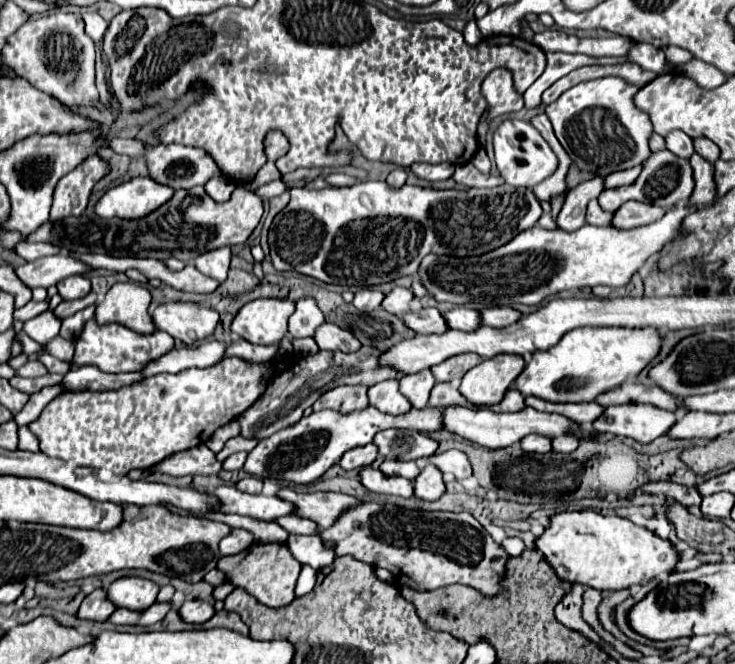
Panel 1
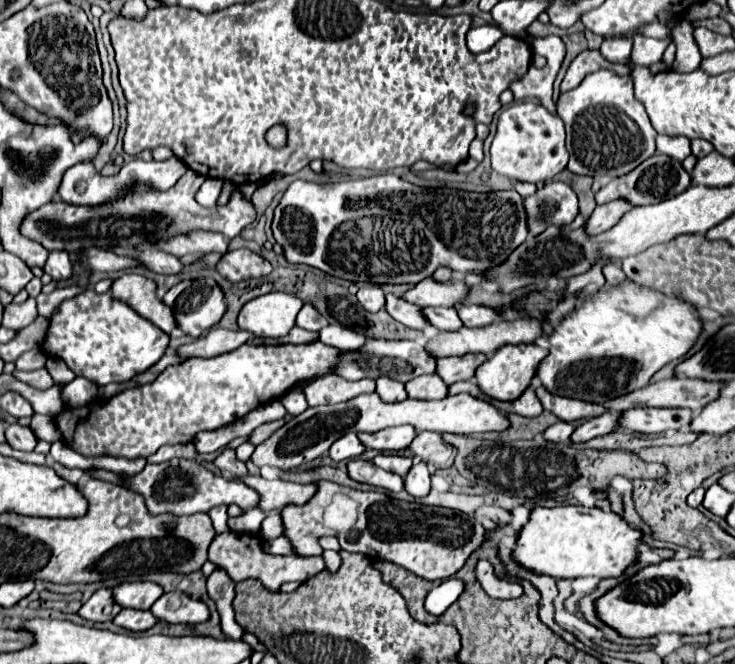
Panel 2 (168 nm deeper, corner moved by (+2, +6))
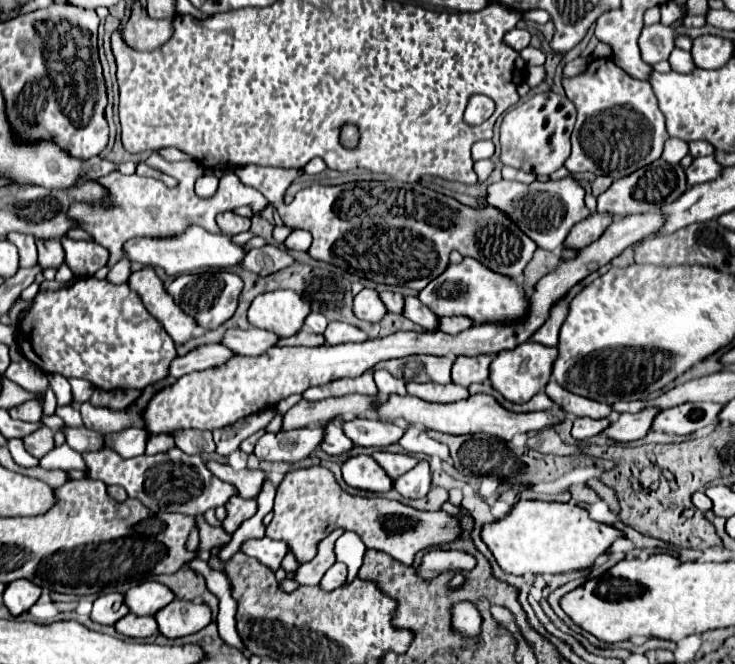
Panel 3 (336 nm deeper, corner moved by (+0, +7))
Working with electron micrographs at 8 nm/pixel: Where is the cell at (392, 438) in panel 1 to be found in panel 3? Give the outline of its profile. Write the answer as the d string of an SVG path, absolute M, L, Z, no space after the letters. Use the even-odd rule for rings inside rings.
M355 417L343 423L343 433L353 441L353 445L385 447L391 443L397 443L397 439L401 439L403 435L403 429L387 421Z

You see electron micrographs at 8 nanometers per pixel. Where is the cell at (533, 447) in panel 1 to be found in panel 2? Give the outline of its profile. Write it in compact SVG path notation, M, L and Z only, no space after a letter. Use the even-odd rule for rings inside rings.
M559 420L557 424L553 424L553 426L549 426L547 430L543 430L541 436L543 436L547 442L561 442L561 440L569 440L571 432L573 432L573 424Z

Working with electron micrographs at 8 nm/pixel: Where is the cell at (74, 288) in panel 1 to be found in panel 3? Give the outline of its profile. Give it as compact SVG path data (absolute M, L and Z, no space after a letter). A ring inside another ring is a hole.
M37 239L37 249L39 249L39 261L41 267L59 267L65 261L65 251L59 243L59 239Z

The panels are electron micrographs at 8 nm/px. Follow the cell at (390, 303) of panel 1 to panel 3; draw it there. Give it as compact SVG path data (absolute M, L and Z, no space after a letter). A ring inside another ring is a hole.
M463 257L461 263L451 263L443 275L433 279L421 293L419 299L439 317L469 317L473 325L479 323L503 323L511 325L523 321L529 313L529 293L523 285L511 277L501 275L485 267L473 257Z

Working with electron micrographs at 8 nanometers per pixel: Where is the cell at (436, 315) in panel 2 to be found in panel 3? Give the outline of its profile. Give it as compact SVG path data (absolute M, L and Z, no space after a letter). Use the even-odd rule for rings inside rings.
M407 295L405 297L405 307L403 307L403 315L413 321L415 325L421 325L423 329L431 331L437 327L437 315L433 315L417 297Z

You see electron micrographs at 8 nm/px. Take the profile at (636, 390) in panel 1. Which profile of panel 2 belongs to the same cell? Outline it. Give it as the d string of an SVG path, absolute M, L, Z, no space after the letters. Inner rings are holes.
M671 378L661 382L649 382L645 388L607 400L605 408L613 412L623 412L635 406L655 406L655 408L689 408L693 412L699 412L699 408L717 398L715 392L719 392L719 384L711 384L705 380Z

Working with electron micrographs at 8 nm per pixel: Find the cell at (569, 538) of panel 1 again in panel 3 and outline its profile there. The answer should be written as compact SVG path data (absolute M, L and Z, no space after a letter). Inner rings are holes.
M531 499L517 501L505 517L487 523L481 529L483 543L489 547L499 567L511 575L559 575L569 569L587 569L621 535L623 533L615 527L589 519L587 511L573 503L547 503Z

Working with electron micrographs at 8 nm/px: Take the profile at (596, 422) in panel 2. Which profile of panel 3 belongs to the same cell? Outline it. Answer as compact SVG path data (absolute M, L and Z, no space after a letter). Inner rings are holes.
M645 407L639 413L623 413L619 415L617 423L613 427L605 429L605 435L615 441L635 441L643 439L647 431L651 429L653 419L661 413L659 407Z

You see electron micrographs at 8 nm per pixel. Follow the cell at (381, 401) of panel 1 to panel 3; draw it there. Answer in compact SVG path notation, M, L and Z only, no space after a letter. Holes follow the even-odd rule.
M379 369L373 373L375 375L375 383L377 383L377 389L379 389L379 395L405 395L405 381L401 379L395 379L389 371L385 369Z

